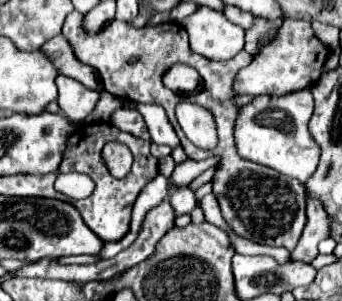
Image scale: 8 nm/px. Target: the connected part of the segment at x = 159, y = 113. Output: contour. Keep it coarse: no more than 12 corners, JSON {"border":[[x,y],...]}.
{"border":[[135,103],[155,143],[179,145],[161,105]]}

